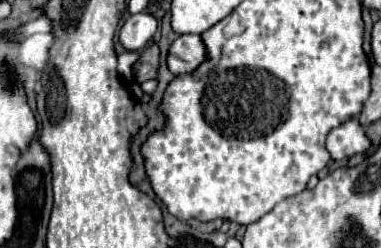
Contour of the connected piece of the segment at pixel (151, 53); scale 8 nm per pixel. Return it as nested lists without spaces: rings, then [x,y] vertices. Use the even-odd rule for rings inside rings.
[[[153,44],[139,54],[137,64],[133,66],[133,76],[141,84],[145,80],[157,78],[157,68],[159,68],[159,48],[157,44]]]

